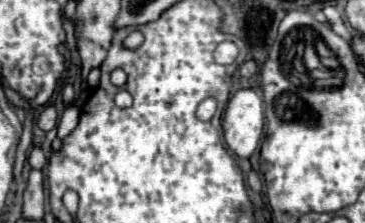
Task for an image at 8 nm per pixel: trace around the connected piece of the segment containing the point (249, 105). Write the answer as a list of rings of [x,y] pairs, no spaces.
[[[239,89],[227,103],[223,115],[225,143],[237,157],[251,157],[263,135],[263,101],[253,89]]]

